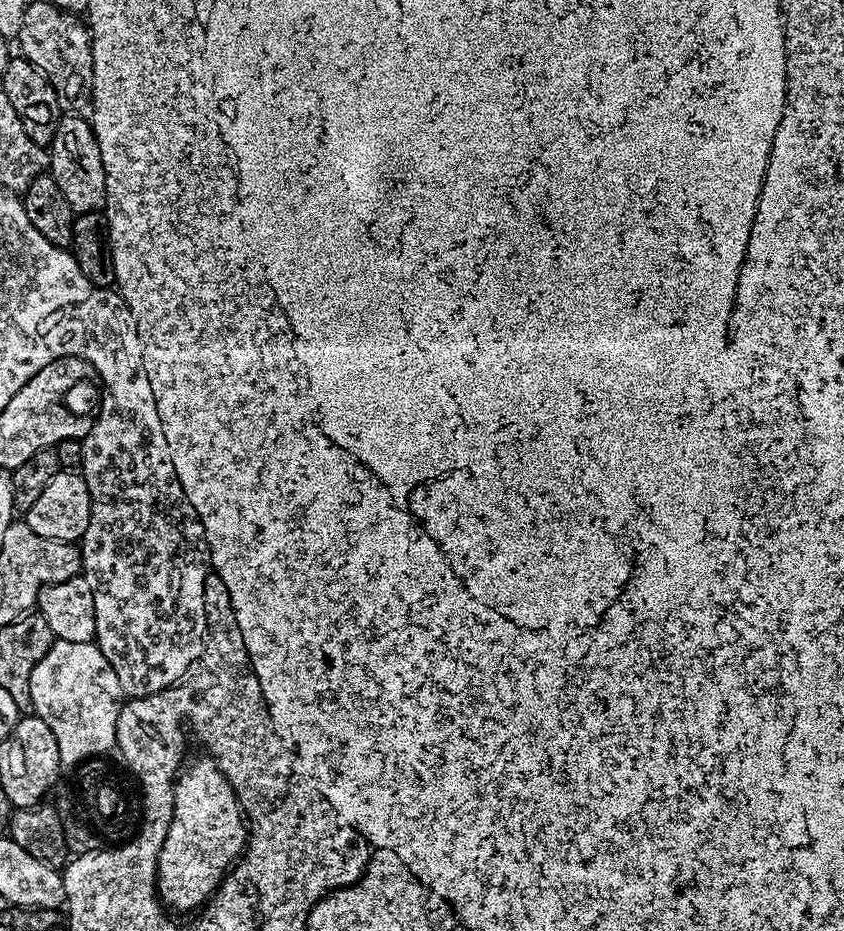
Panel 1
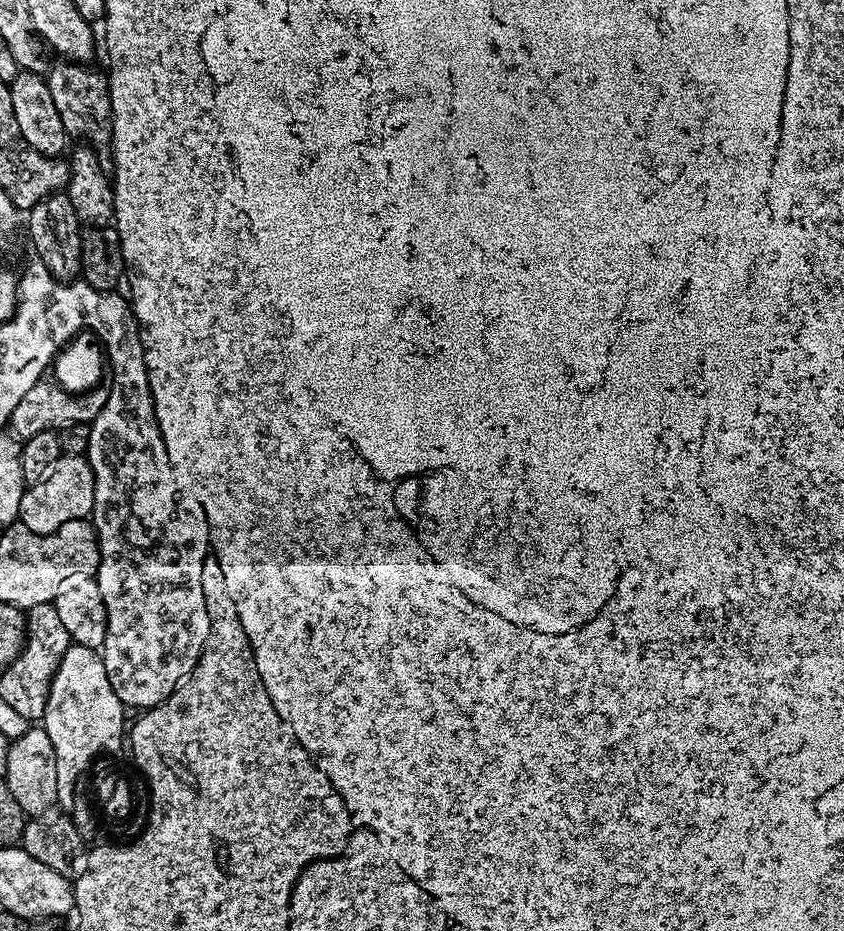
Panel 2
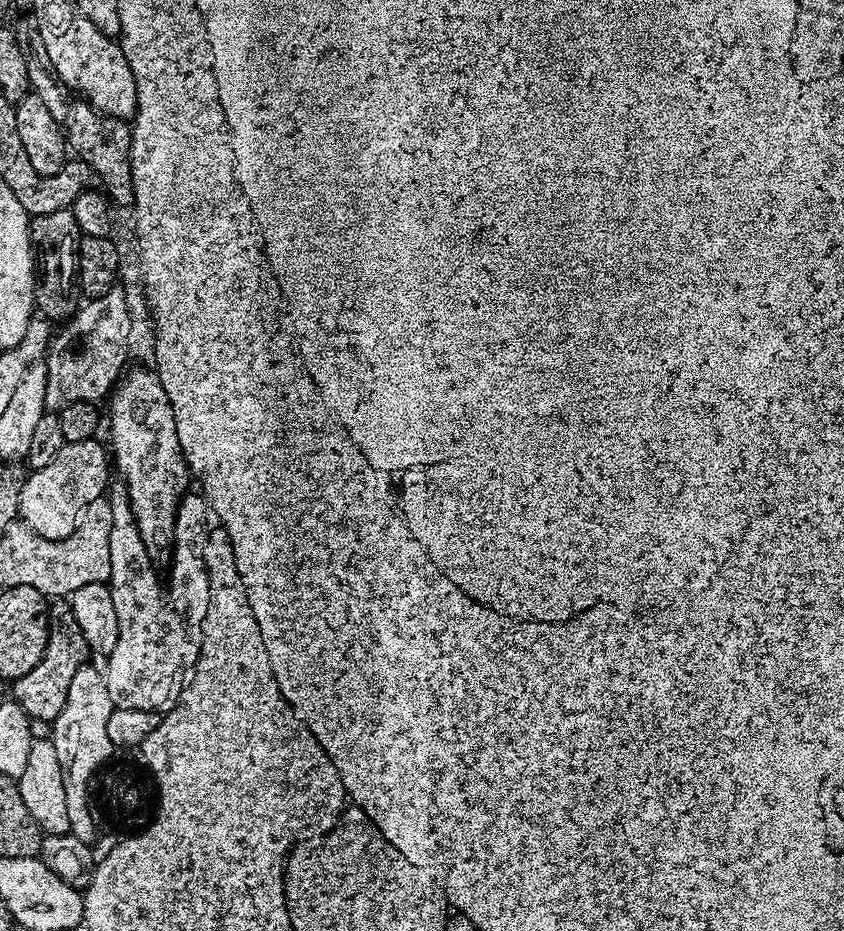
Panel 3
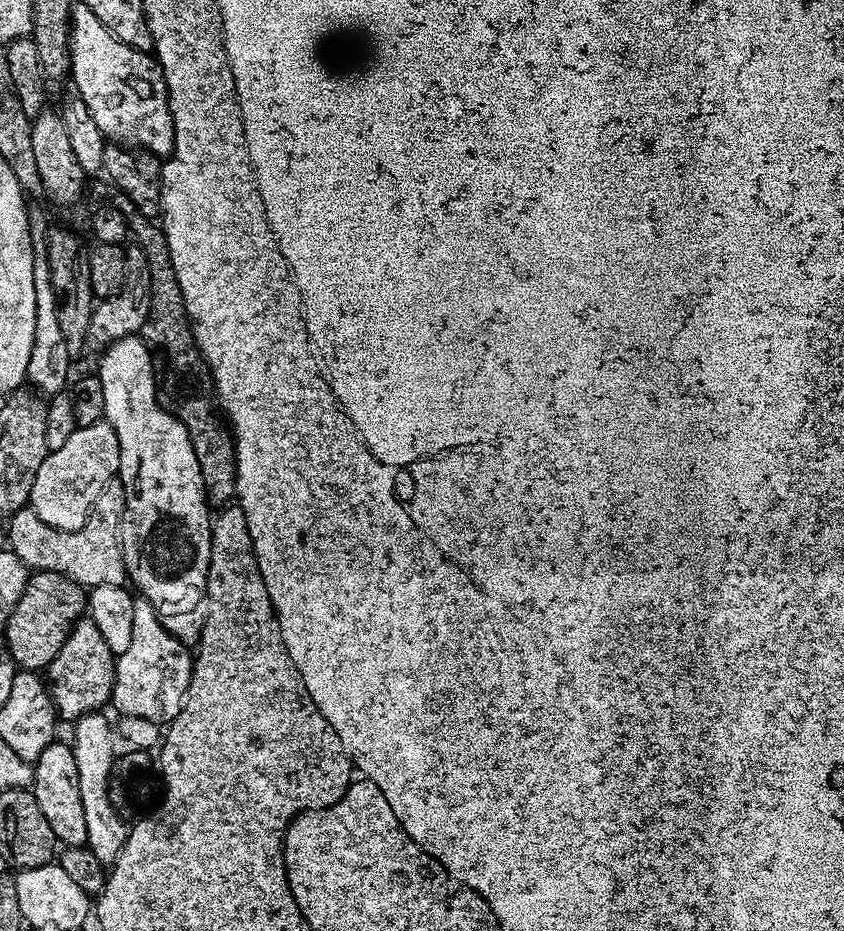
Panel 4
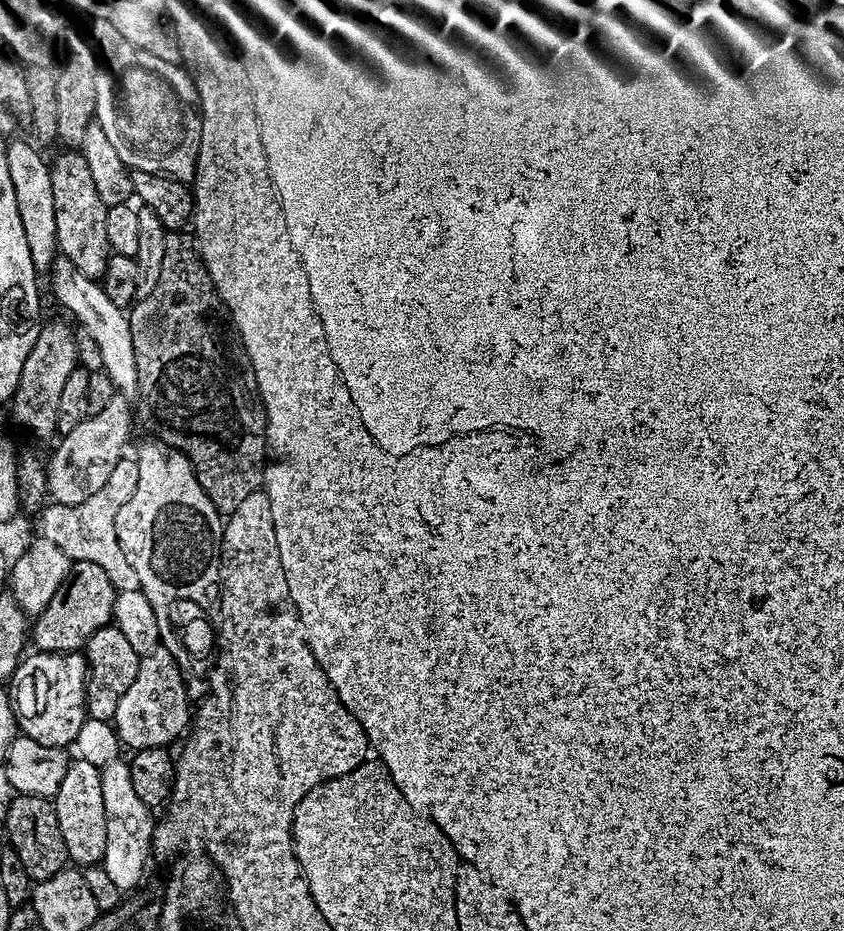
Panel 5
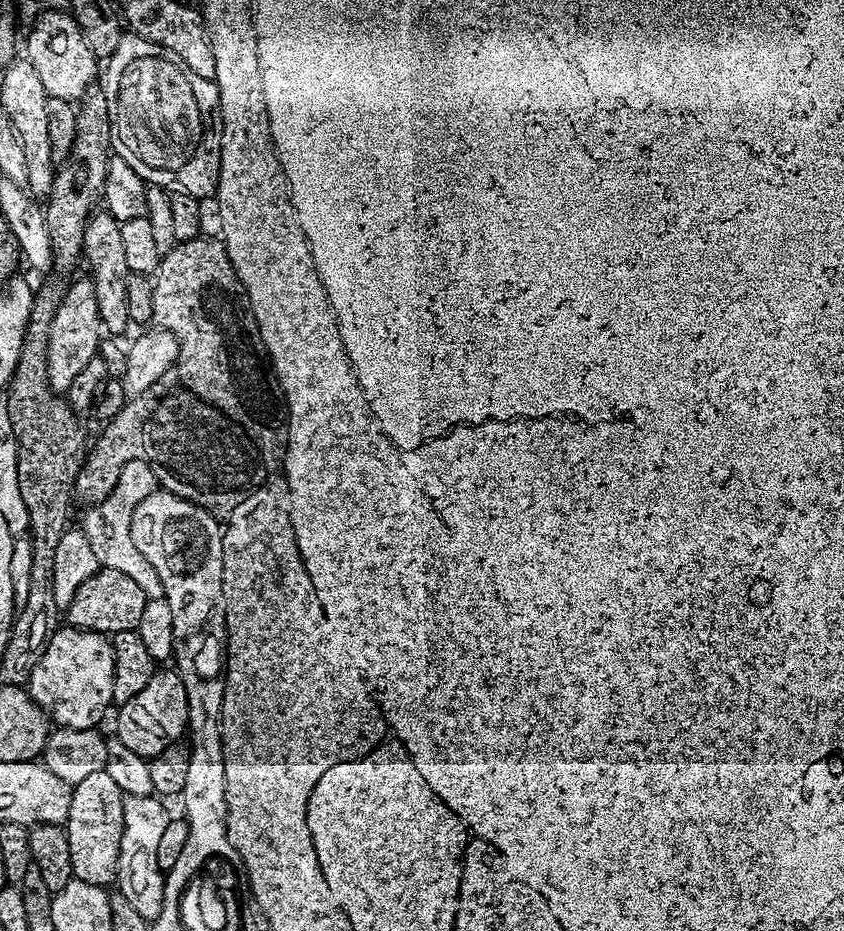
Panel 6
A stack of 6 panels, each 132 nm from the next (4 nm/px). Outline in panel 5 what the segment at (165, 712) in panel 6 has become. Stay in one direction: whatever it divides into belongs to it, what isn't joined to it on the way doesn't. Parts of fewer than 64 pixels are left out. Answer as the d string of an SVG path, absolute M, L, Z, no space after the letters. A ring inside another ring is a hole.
M162 646L140 657L138 674L134 674L130 690L122 694L114 721L116 735L125 749L163 748L171 745L171 740L179 741L185 735L190 724L188 688L184 685L184 676L175 659L177 657Z

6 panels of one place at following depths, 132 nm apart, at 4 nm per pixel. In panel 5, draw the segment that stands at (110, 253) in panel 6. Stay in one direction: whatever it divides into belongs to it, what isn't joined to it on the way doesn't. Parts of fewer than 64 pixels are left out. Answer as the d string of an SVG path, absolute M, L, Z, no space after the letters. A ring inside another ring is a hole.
M60 150L50 160L50 186L54 186L54 222L56 246L59 255L70 258L82 274L93 278L103 277L110 249L106 238L106 214L109 208L102 204L94 188L86 158L80 150Z

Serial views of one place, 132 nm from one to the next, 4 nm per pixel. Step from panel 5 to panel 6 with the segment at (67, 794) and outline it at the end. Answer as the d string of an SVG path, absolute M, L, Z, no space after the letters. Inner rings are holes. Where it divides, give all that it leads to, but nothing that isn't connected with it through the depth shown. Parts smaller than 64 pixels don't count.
M106 771L89 774L87 778L82 778L82 782L74 785L66 831L75 879L101 886L108 886L108 883L111 885L115 881L124 833L125 799L125 794Z

